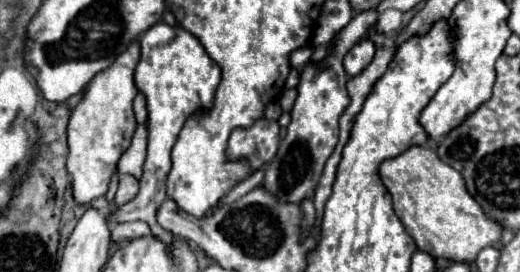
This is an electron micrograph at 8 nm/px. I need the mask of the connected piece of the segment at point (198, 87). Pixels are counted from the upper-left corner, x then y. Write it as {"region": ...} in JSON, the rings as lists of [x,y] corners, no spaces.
{"region":[[[156,23],[140,37],[140,45],[142,57],[136,67],[136,87],[148,101],[148,157],[144,163],[144,177],[140,179],[140,193],[124,207],[118,207],[116,213],[108,215],[108,221],[110,225],[116,225],[116,221],[146,221],[152,227],[152,235],[170,245],[174,235],[156,221],[156,209],[166,199],[166,177],[172,169],[170,151],[186,119],[200,109],[212,109],[216,87],[220,83],[220,67],[208,57],[200,41],[182,27]]]}

